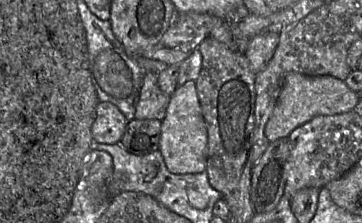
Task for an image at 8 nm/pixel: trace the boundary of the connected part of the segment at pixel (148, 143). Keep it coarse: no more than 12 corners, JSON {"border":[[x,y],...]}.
{"border":[[130,120],[120,140],[130,153],[159,150],[162,121]]}

